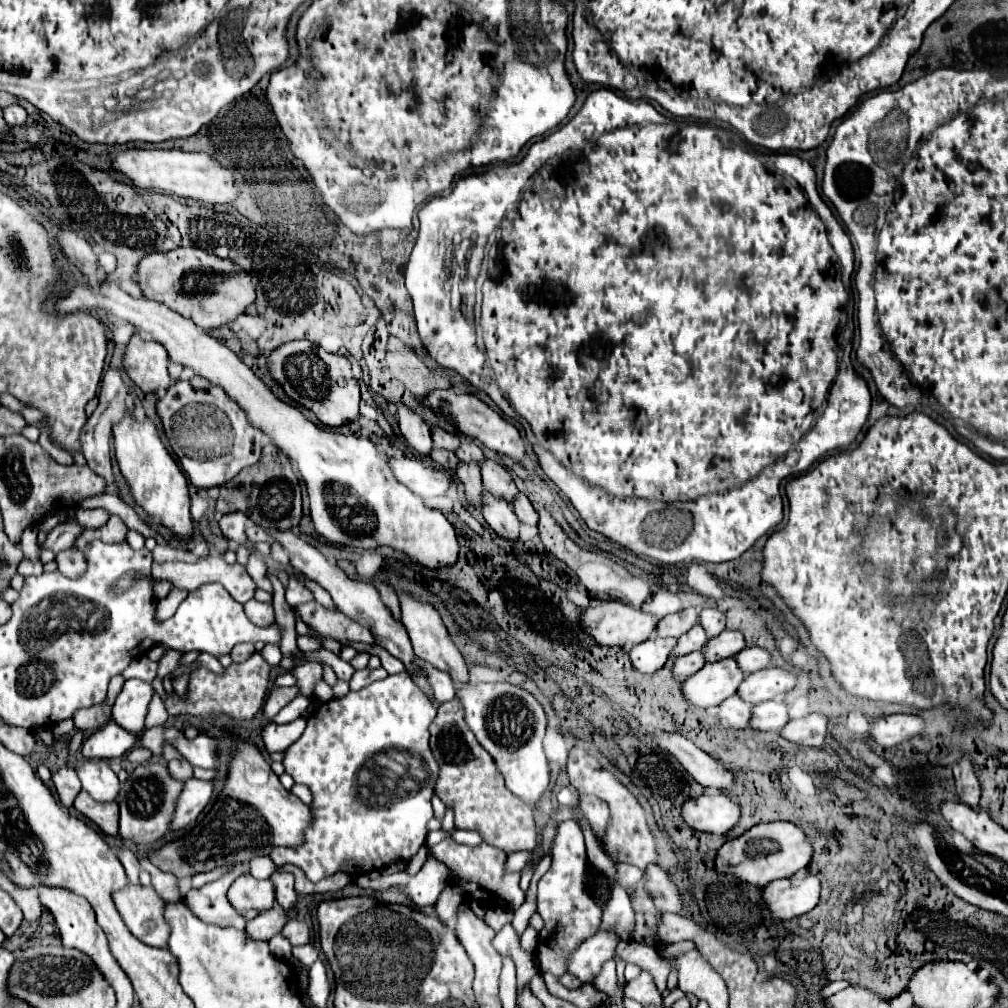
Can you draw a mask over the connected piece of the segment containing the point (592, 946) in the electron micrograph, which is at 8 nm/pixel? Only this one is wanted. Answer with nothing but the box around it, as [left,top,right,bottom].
[568,929,620,985]

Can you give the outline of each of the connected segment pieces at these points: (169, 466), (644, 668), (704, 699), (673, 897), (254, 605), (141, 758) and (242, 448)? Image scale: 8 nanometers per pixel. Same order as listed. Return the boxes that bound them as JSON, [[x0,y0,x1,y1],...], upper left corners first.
[[112,405,192,541],[630,637,676,673],[682,657,744,709],[648,865,684,913],[244,599,274,617],[128,747,152,765],[158,377,262,487]]

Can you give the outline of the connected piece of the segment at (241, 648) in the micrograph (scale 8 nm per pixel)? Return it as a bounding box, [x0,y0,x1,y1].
[230,645,254,663]

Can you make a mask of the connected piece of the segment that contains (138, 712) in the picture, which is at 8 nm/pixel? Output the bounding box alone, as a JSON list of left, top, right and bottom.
[112,679,154,733]

